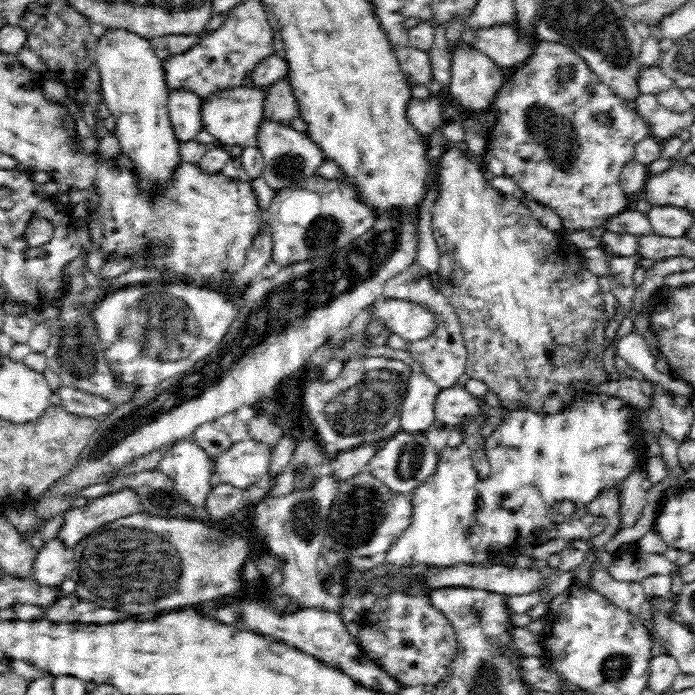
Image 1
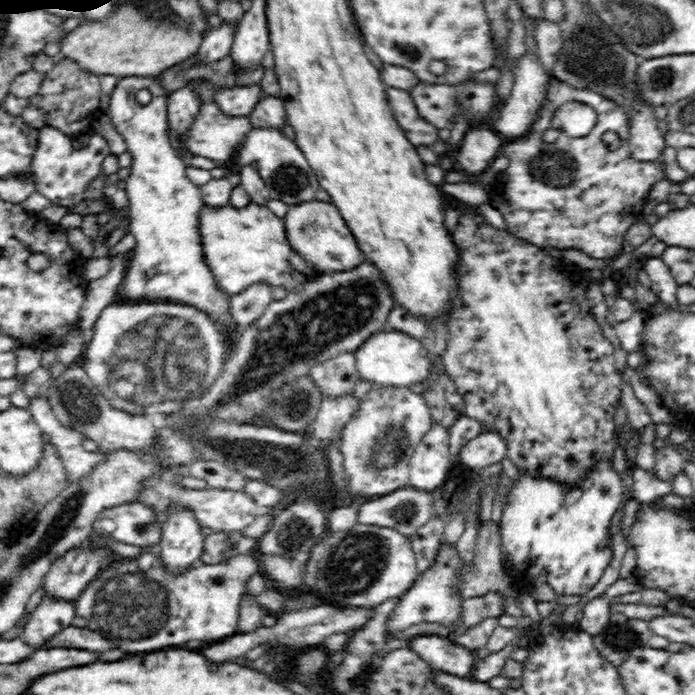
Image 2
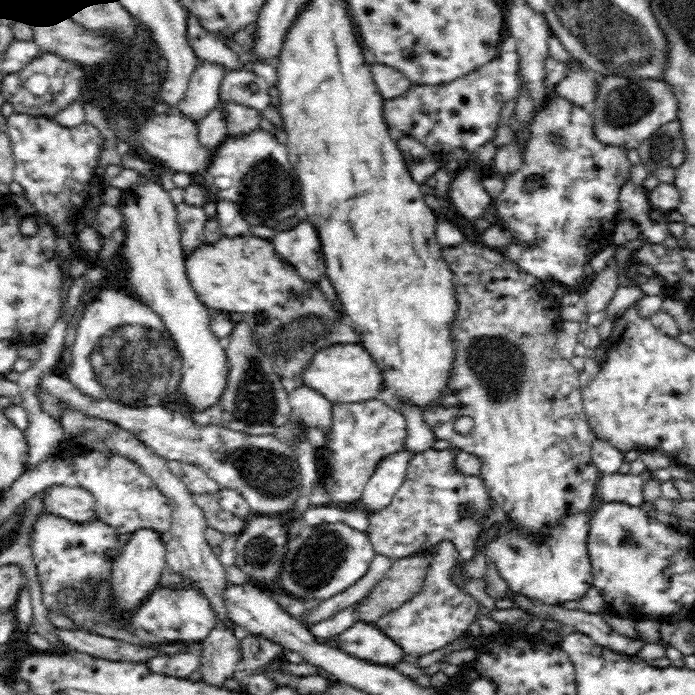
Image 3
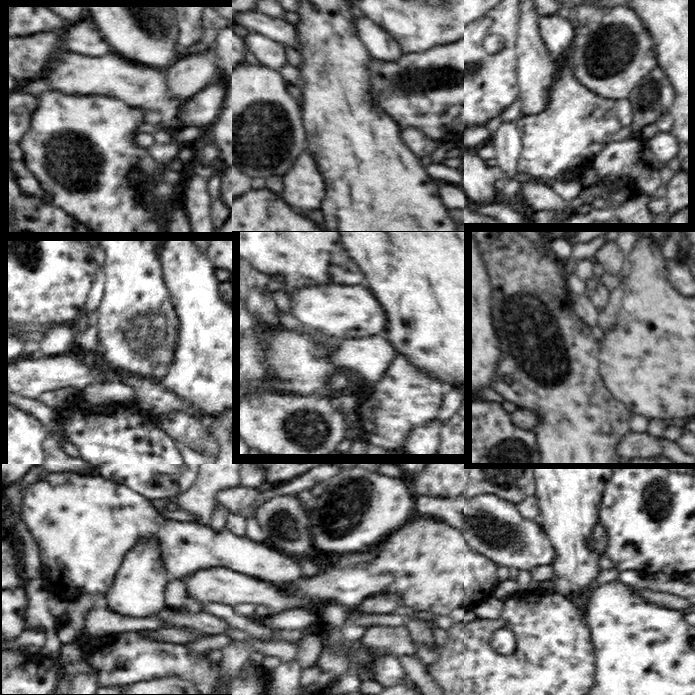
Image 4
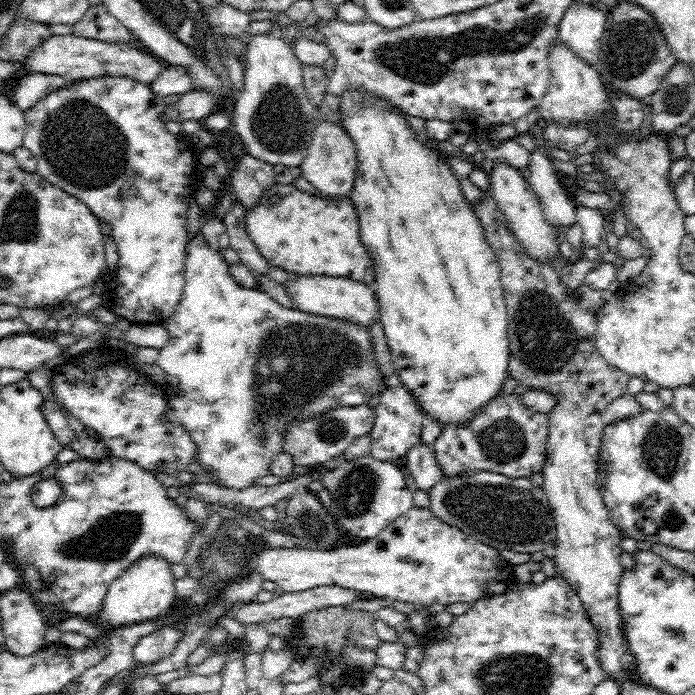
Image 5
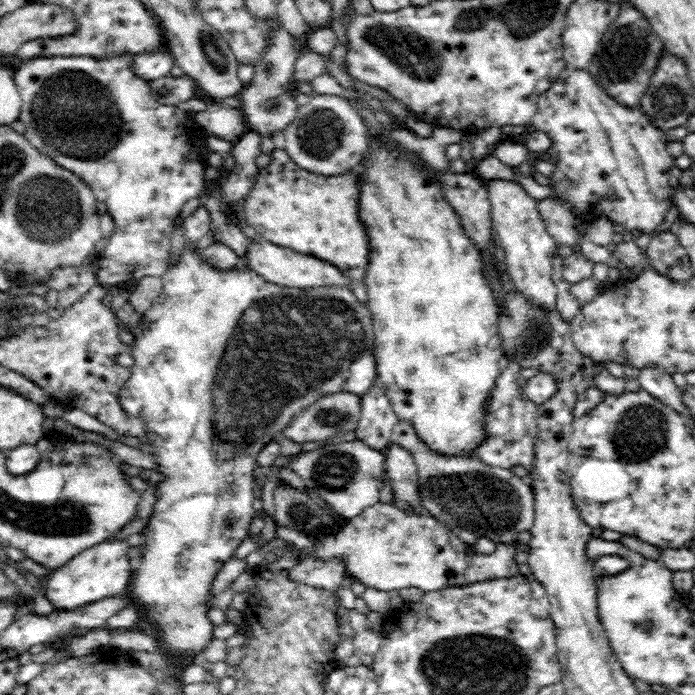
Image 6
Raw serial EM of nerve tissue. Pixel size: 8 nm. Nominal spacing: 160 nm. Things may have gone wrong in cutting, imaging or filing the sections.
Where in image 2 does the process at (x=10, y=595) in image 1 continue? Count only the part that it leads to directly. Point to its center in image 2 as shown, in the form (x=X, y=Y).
(x=87, y=640)

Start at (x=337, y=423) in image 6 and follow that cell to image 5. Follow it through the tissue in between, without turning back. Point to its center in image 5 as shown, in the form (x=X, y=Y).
(x=311, y=442)

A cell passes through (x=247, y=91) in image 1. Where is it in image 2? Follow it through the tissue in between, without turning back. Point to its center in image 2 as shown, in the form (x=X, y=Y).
(x=213, y=136)

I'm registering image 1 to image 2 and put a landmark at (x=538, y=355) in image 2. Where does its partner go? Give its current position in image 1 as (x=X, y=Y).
(x=535, y=322)

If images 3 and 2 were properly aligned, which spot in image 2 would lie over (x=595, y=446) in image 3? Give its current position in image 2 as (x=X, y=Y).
(x=628, y=426)

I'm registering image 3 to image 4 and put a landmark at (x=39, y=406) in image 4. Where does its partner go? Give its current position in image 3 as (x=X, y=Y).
(x=22, y=432)

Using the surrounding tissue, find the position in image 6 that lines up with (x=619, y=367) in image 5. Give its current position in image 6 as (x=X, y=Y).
(x=599, y=356)

